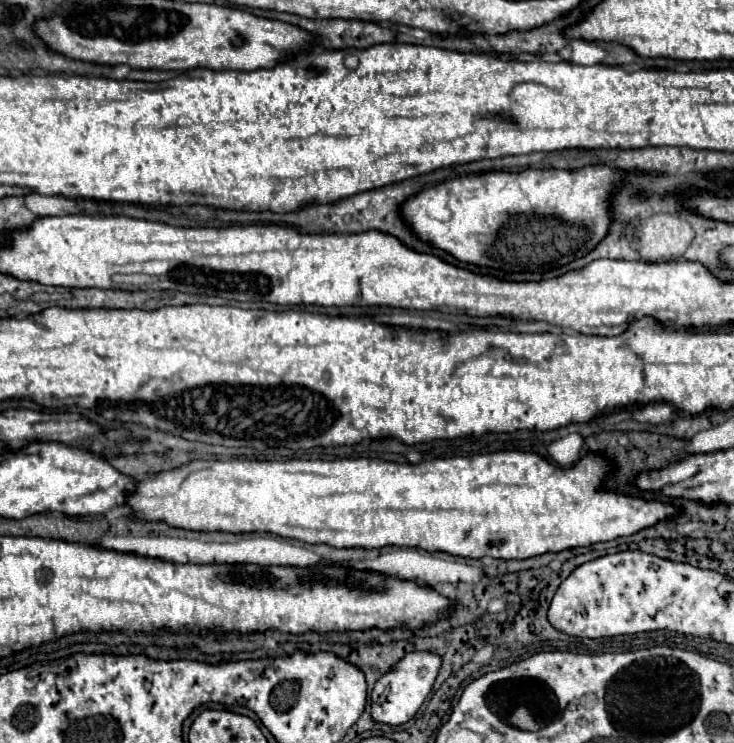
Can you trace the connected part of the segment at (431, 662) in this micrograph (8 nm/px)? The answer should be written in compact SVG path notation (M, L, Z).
M409 652L387 674L383 674L373 688L373 720L383 724L405 724L417 714L429 696L433 682L441 668L441 656L435 652Z

